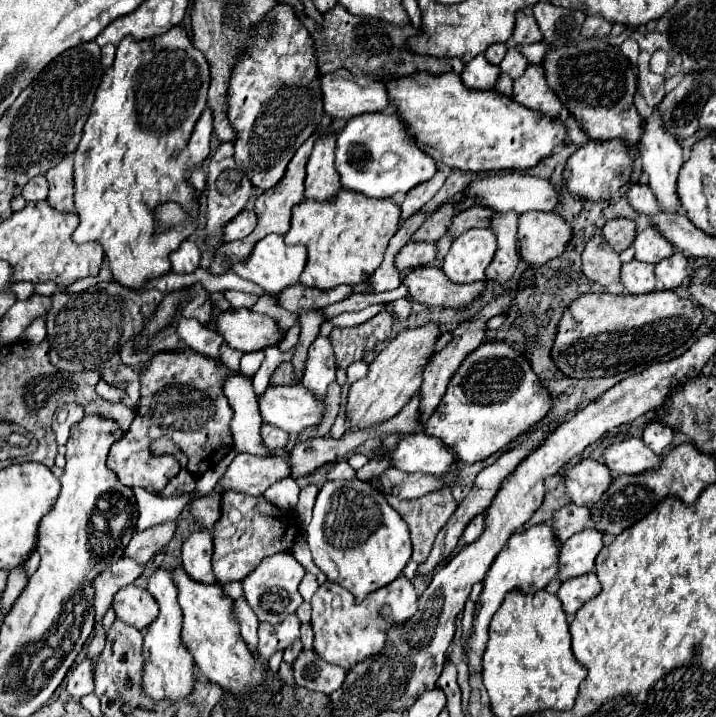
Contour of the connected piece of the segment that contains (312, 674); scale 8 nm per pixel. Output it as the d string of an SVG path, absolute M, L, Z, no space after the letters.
M302 651L294 661L294 679L296 685L310 691L320 691L332 695L344 683L346 669L322 661L314 651Z

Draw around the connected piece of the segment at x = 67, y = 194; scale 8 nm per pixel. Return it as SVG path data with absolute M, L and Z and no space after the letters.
M72 155L64 157L56 167L48 169L46 179L50 183L48 203L60 211L74 211L74 177Z

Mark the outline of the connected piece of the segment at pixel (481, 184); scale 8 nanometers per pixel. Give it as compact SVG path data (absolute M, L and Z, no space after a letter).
M506 173L506 175L492 175L472 181L464 195L472 197L476 205L488 205L492 211L510 211L514 209L518 215L526 211L552 211L558 203L558 191L544 179L532 177L532 175L518 175L518 173Z

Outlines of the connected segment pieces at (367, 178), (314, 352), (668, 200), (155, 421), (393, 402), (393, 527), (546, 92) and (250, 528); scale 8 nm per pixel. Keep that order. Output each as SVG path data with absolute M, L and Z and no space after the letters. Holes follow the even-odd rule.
M364 113L352 117L342 133L338 133L336 169L344 189L368 197L390 197L430 179L436 173L436 163L416 145L416 139L408 133L408 125L396 113Z
M318 337L308 349L308 361L302 373L302 385L316 397L324 399L328 385L336 377L334 351L328 337Z
M654 111L654 115L644 123L644 135L640 139L640 145L638 145L638 151L640 151L640 157L642 157L642 169L644 173L650 177L650 189L654 191L656 199L658 199L658 205L660 205L660 211L666 213L666 215L672 215L678 211L680 207L680 199L678 199L678 193L676 193L676 185L678 185L678 173L684 165L684 159L682 159L682 147L678 145L678 141L666 133L662 129L662 123L660 123L660 115Z
M192 349L156 353L148 361L148 369L140 373L140 403L136 419L126 435L112 445L108 453L108 467L126 487L144 487L146 491L160 493L166 483L178 475L180 463L172 455L154 455L150 445L160 439L172 439L188 457L188 471L200 477L212 469L228 451L232 451L230 419L232 409L222 393L224 377L232 373L220 361L198 355Z
M426 323L424 327L400 331L384 351L370 363L368 375L358 379L348 389L348 401L344 405L344 417L348 427L372 427L380 425L380 421L392 419L420 389L422 383L422 365L434 353L434 343L438 339L438 325Z
M360 479L326 481L316 497L312 523L306 533L312 557L320 571L330 581L348 589L358 601L392 583L412 555L408 525L388 505L382 493ZM356 511L362 511L364 515L356 515Z
M528 65L524 75L514 79L514 99L520 105L526 105L530 109L536 109L548 117L558 117L562 111L560 99L556 99L556 93L548 87L544 79L544 67L542 65Z
M224 491L222 493L222 515L214 525L214 557L212 571L220 585L242 581L256 565L266 557L280 551L290 551L294 539L300 535L294 511L282 511L268 503L264 497L252 497L246 493Z

